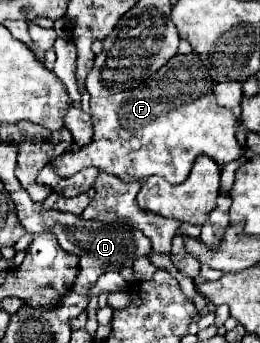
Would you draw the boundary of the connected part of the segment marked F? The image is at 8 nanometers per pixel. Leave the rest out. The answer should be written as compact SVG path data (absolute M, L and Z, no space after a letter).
M194 51L188 55L178 53L164 67L160 67L144 85L136 89L128 89L124 93L116 93L112 97L94 99L90 109L90 113L96 117L94 139L88 145L84 145L78 153L64 153L52 159L52 165L62 177L70 177L94 165L102 171L120 177L122 181L142 181L150 175L162 175L172 185L186 181L194 161L200 155L208 155L220 167L224 167L226 163L244 157L244 147L236 139L238 117L234 115L232 109L226 109L216 103L214 85L216 81L210 77L208 69L204 69L198 53Z

